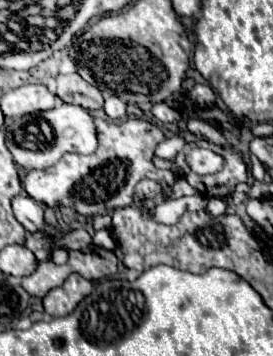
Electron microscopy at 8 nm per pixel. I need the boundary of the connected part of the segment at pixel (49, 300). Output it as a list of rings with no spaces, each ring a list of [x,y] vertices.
[[[71,274],[67,282],[63,282],[63,286],[57,286],[55,290],[49,290],[45,294],[43,298],[45,312],[49,316],[67,316],[87,294],[91,294],[91,290],[93,284],[89,280],[85,280],[79,274]]]

